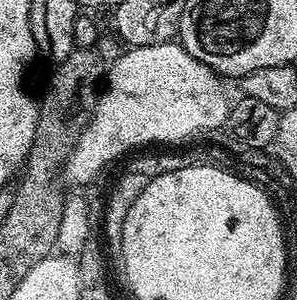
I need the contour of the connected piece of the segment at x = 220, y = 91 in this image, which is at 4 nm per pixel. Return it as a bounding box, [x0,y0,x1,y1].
[63,40,231,185]

